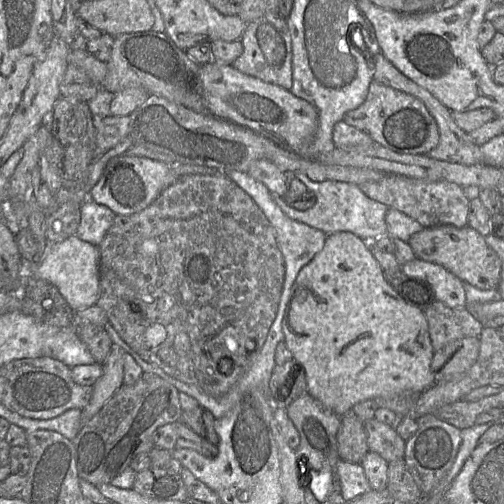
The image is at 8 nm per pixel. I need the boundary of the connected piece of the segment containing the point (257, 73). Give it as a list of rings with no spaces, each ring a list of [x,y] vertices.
[[[278,10],[267,12],[247,24],[240,40],[243,52],[232,65],[242,73],[290,90],[293,85],[293,54],[287,19]]]

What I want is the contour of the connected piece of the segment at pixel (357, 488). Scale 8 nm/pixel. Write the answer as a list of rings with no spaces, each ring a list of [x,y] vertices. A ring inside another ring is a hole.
[[[342,459],[336,464],[336,477],[339,481],[341,494],[346,502],[372,490],[361,464],[351,463]]]

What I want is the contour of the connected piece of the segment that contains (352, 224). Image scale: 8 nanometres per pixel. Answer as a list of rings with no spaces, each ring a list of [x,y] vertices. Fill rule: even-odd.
[[[295,171],[292,175],[315,193],[317,202],[311,209],[301,211],[287,204],[279,195],[272,194],[281,210],[291,219],[317,228],[326,235],[346,231],[368,242],[388,235],[385,216],[389,207],[369,198],[356,184],[334,180],[314,181],[303,171]]]

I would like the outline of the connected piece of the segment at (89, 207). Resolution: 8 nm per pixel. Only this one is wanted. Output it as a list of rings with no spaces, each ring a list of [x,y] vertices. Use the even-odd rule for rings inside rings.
[[[86,200],[80,205],[80,222],[75,235],[98,247],[115,216],[107,206]]]

